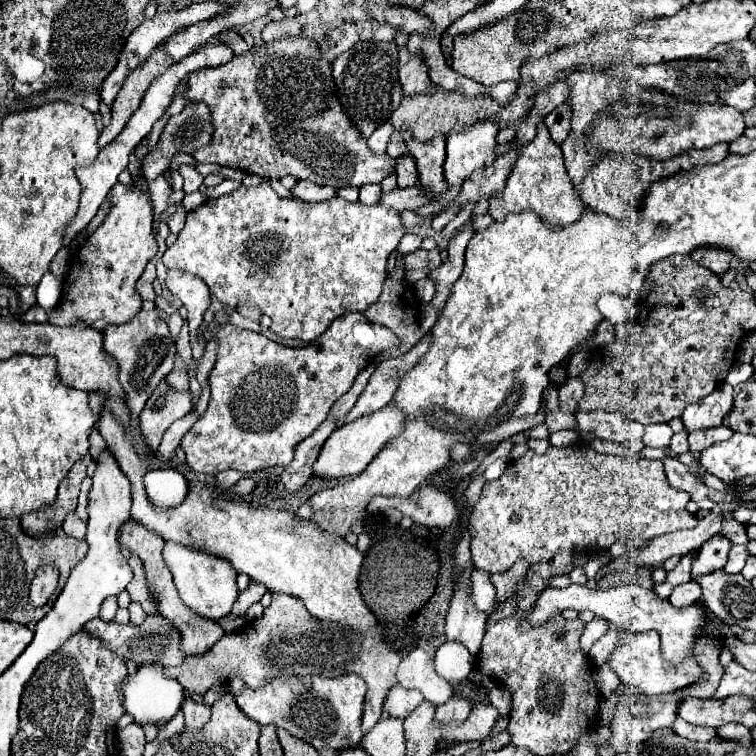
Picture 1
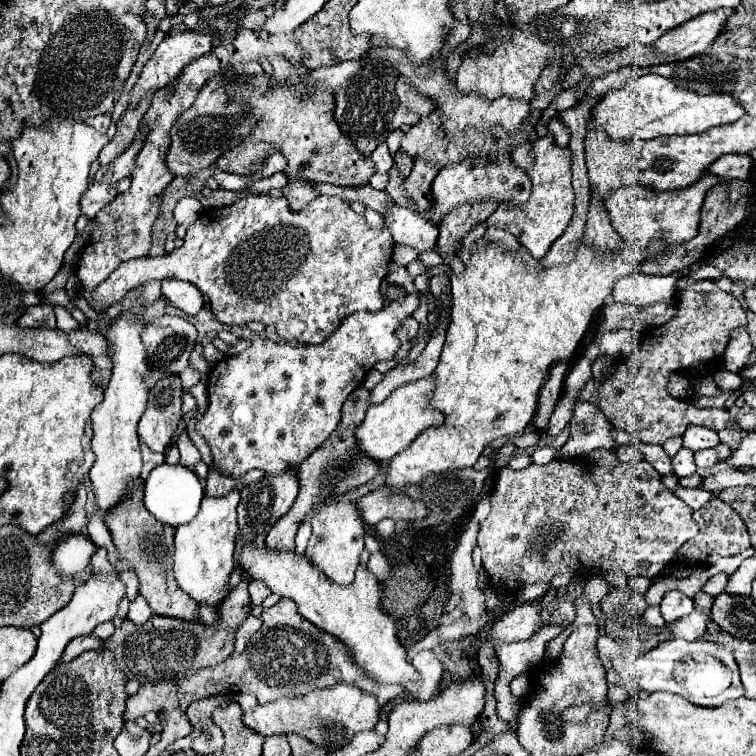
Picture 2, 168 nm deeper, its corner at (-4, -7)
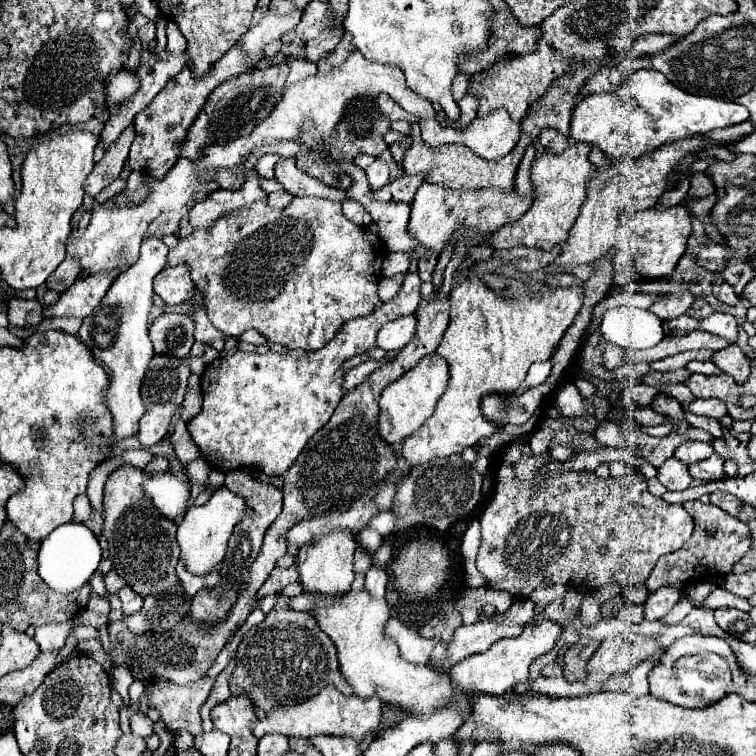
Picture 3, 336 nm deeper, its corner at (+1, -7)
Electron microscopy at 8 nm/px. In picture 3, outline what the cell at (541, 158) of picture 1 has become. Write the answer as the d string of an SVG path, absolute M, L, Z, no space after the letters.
M575 142L563 154L543 152L535 158L531 168L531 182L535 186L535 202L533 206L509 226L503 226L497 234L497 248L513 248L513 246L537 246L543 250L551 250L557 244L565 244L569 238L569 230L579 216L579 210L587 198L587 180L597 174L597 168L589 162L591 144Z

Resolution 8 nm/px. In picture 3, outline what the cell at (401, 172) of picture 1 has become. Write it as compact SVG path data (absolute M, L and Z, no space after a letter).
M405 136L403 140L399 140L399 142L395 142L395 144L389 146L389 150L391 150L395 162L401 162L401 160L403 160L403 154L407 152L409 146L411 146L411 138L409 138L409 136Z

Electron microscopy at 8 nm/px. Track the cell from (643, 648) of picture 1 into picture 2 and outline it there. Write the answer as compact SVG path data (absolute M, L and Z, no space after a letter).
M674 638L668 642L660 642L660 646L654 646L652 650L648 650L648 654L632 658L624 668L624 676L642 686L646 692L674 692L678 696L684 696L692 704L706 708L740 698L744 690L734 656L722 646L708 640L688 642Z

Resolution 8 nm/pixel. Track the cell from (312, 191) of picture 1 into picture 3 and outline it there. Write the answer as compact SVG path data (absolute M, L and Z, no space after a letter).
M273 192L267 196L267 204L271 208L285 208L291 200L293 200L293 196L289 192Z

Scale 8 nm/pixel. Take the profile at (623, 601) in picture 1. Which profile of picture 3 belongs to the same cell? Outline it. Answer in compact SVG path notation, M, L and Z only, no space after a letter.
M481 620L471 626L459 626L445 650L445 658L451 666L459 664L461 660L481 654L491 648L501 638L519 636L523 632L523 626L515 624L499 624L493 620Z

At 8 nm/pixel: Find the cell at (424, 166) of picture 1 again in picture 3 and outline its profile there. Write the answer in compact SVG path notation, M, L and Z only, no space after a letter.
M419 174L401 176L393 180L391 184L387 184L385 188L373 192L373 198L379 202L407 202L409 204L421 184L423 184L423 178L419 178Z

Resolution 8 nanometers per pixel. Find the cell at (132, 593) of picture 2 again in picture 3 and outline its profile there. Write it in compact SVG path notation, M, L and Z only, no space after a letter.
M111 570L109 574L105 574L105 576L103 576L103 580L105 580L105 586L107 586L107 590L109 590L111 594L115 594L115 592L119 592L119 590L121 590L121 588L125 586L125 582L123 582L123 578L119 578L115 570Z

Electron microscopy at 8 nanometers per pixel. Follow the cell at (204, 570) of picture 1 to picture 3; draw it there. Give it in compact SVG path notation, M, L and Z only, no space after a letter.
M227 486L217 488L207 504L191 506L187 510L181 524L177 526L177 540L181 546L181 560L185 562L189 572L197 576L205 576L223 560L233 526L239 524L239 518L243 518L243 514L247 514L247 504L243 502L243 498L227 490Z

